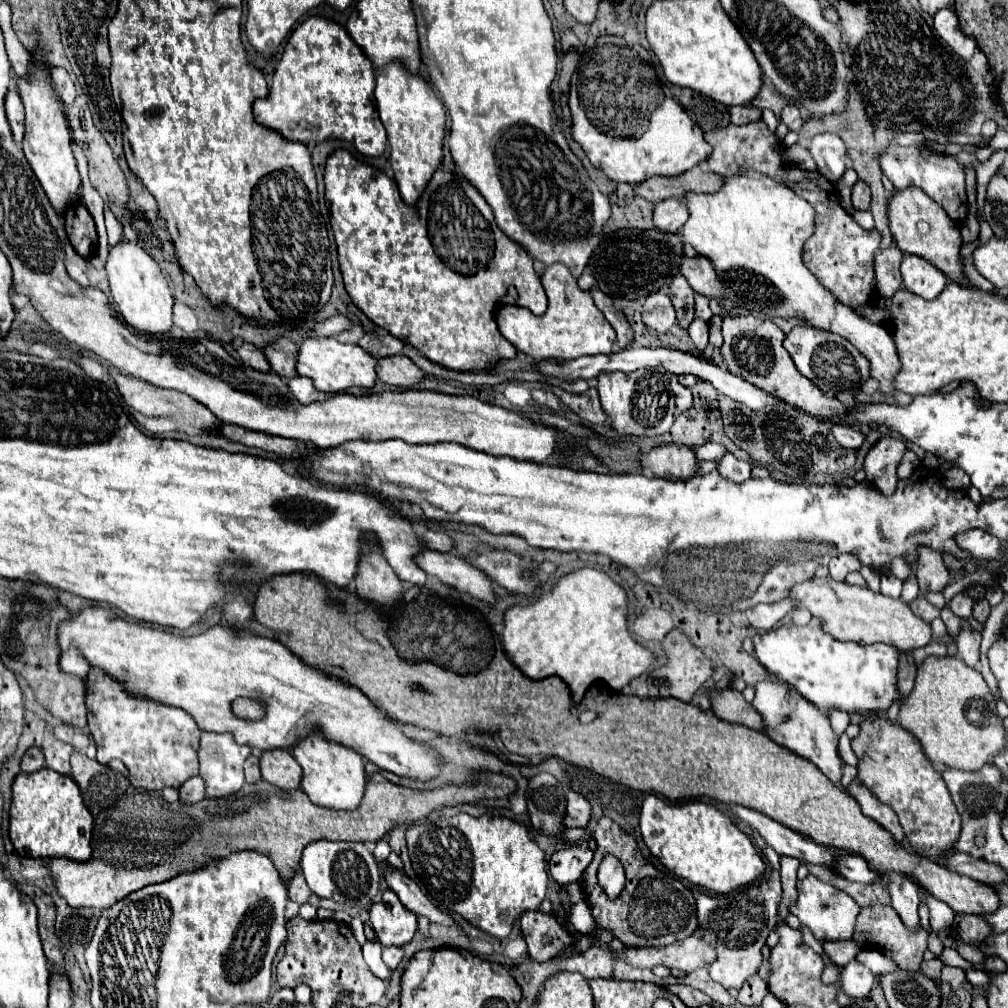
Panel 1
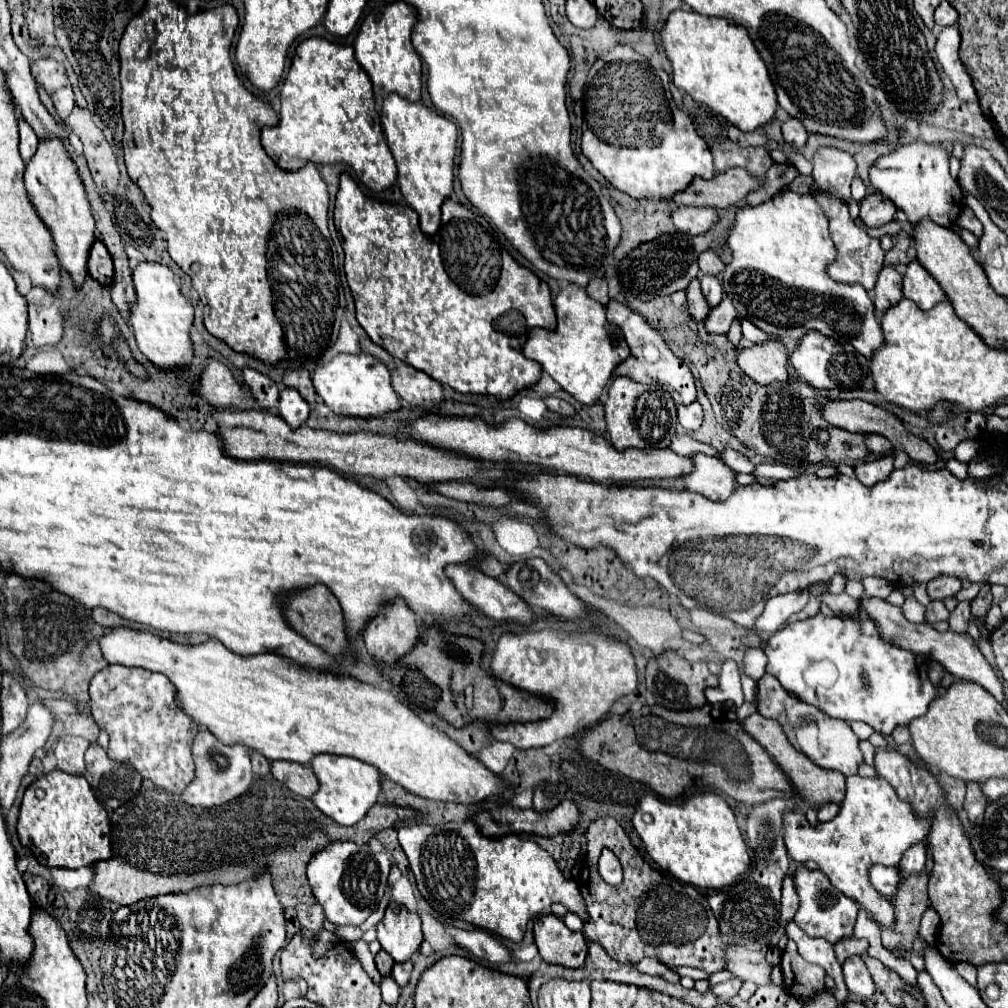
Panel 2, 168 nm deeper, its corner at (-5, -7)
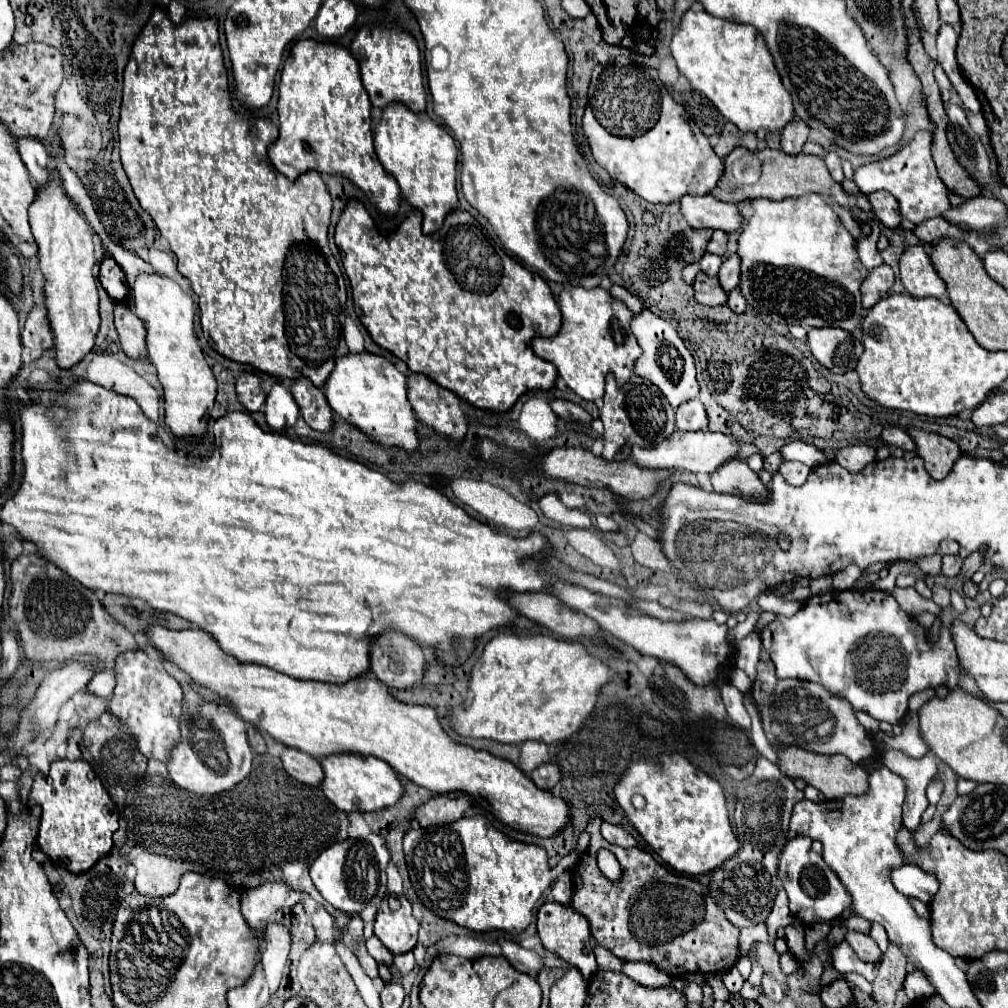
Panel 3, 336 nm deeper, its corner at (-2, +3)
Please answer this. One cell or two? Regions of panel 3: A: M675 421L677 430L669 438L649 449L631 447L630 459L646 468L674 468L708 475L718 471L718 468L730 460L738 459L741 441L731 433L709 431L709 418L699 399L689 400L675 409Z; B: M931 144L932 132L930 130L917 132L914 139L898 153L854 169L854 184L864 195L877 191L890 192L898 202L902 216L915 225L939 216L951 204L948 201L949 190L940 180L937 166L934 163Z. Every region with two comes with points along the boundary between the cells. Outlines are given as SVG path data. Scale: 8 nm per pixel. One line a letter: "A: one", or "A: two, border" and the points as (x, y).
A: two, border (677, 429), (692, 430), (707, 430)
B: one

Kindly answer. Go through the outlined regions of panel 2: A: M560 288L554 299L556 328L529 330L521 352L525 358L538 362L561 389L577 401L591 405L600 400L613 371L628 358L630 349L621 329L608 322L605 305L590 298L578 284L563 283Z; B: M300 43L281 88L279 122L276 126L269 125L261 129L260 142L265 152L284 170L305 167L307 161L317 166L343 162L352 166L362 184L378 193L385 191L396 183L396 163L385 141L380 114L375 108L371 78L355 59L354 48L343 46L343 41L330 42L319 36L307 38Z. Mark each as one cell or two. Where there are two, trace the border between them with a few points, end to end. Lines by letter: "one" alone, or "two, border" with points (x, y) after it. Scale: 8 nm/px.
A: one
B: one

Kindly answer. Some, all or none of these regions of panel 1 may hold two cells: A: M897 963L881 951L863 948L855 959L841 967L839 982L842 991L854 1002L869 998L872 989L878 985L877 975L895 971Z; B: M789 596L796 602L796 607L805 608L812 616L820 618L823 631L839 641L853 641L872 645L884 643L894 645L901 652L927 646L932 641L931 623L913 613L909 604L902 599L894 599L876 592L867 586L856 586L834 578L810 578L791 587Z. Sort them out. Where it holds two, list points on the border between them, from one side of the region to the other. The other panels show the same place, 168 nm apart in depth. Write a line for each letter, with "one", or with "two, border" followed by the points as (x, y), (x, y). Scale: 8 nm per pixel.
A: two, border (856, 958), (866, 966), (876, 976)
B: one

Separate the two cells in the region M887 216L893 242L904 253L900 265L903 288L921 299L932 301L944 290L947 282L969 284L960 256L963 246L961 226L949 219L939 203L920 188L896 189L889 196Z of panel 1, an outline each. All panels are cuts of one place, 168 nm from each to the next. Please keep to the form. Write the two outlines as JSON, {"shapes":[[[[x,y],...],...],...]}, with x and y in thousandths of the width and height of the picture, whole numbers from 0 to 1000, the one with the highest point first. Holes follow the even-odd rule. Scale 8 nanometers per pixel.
{"shapes":[[[[913,187],[889,188],[888,191],[882,194],[880,214],[886,240],[893,249],[921,259],[935,269],[941,280],[961,282],[952,254],[952,246],[955,244],[953,224],[941,217],[932,201],[917,192]]],[[[897,252],[893,263],[896,286],[925,299],[937,288],[941,277],[914,255]]]]}

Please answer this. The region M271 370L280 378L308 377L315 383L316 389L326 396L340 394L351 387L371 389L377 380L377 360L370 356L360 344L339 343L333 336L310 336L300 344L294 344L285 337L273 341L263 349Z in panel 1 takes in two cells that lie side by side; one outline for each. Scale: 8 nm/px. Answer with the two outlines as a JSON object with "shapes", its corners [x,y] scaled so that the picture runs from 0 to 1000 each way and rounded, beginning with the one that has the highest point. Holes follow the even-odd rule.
{"shapes":[[[[310,332],[296,343],[295,373],[310,377],[319,392],[342,391],[348,384],[368,386],[372,383],[374,357],[367,353],[357,341],[341,341],[336,340],[330,333]]],[[[283,334],[271,338],[261,346],[269,367],[278,375],[285,377],[295,374],[294,359],[297,353],[297,343]]]]}

